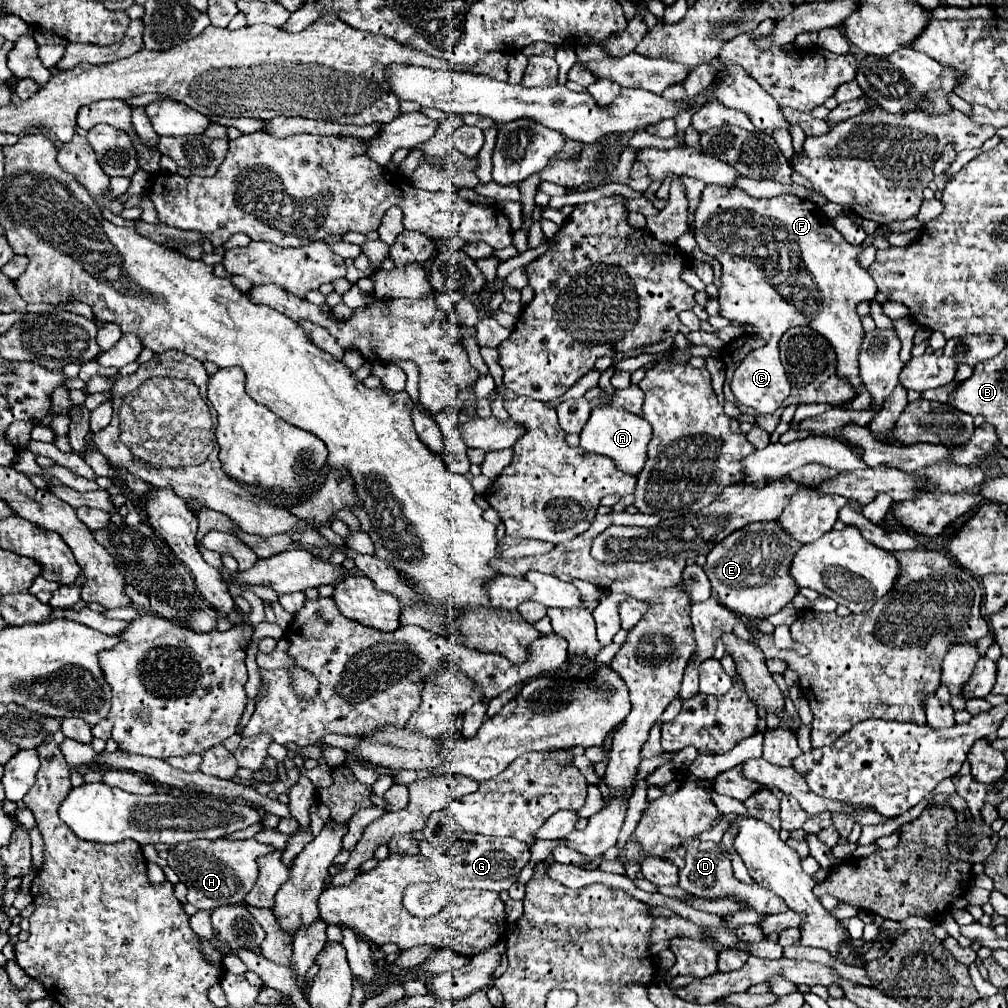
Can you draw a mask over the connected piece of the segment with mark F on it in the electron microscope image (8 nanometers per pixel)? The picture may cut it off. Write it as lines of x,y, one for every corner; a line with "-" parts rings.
706,186
694,216
694,236
702,252
714,256
722,264
722,288
720,308
722,316
752,324
766,342
780,342
782,334
794,326
810,326
824,336
838,358
838,378
844,378
854,388
860,388
858,354
862,350
864,328
856,312
862,300
876,296
874,278
858,262
864,246
848,244
840,232
832,226
830,218
812,202
798,196
776,196
776,198
754,198
740,188

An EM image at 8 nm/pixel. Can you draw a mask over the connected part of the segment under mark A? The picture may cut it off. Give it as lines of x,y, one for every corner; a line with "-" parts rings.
602,406
592,410
586,426
582,428
580,446
588,452
610,456
618,464
618,468
622,468
622,472
638,474
646,462
646,446
650,436
652,436
652,426
642,416
636,416
622,408

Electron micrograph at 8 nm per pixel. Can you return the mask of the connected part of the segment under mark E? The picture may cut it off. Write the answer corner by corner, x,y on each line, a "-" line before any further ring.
778,520
752,522
732,532
712,548
704,564
704,572
712,582
712,596
720,604
726,604
726,608
752,618
776,614
798,594
798,586
790,576
790,564
798,548
802,548
802,544
794,540

